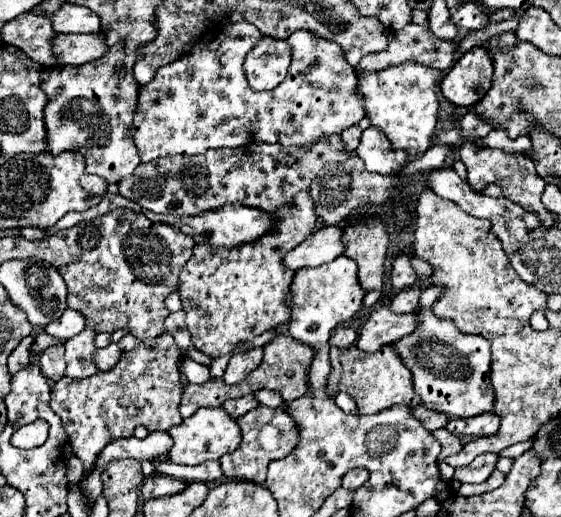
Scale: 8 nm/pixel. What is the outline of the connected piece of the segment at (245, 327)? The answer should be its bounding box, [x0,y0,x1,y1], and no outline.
[179,192,317,358]

